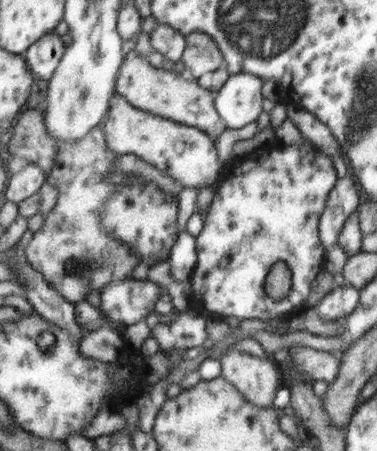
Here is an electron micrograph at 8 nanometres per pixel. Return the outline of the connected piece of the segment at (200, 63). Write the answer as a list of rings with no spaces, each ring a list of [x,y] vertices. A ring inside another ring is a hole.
[[[195,33],[184,36],[184,41],[179,61],[182,62],[184,74],[191,79],[214,71],[223,62],[222,52],[210,36]]]

